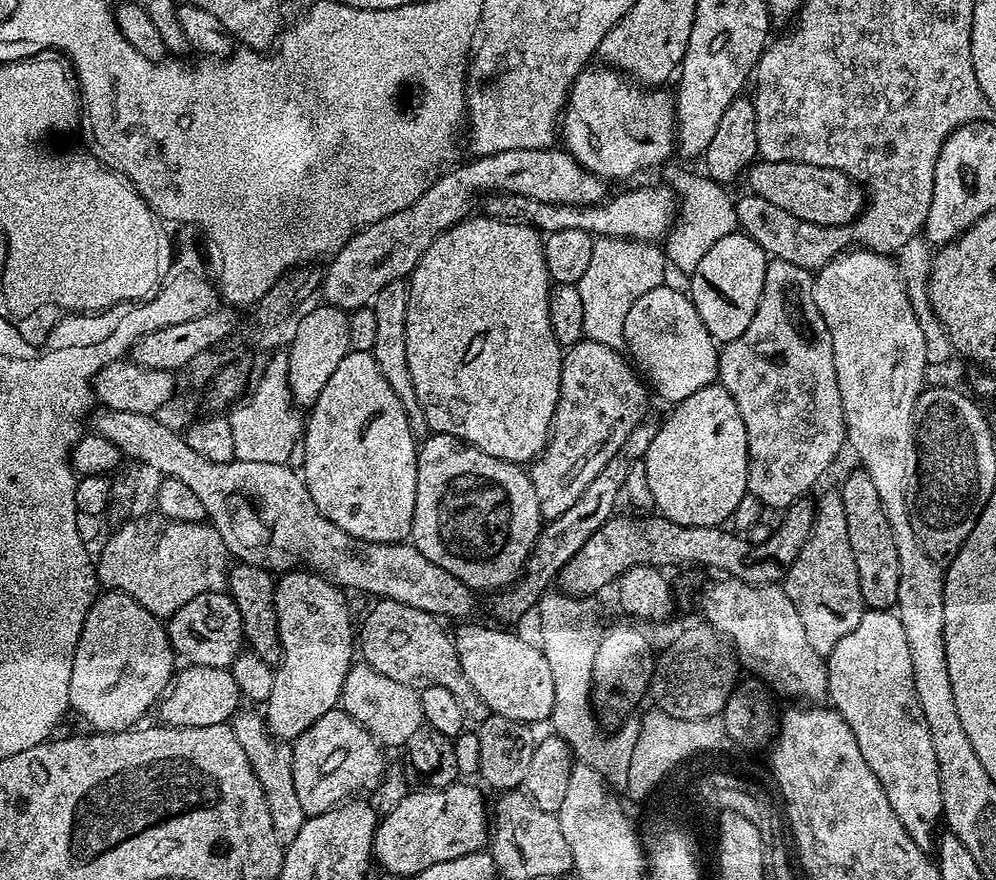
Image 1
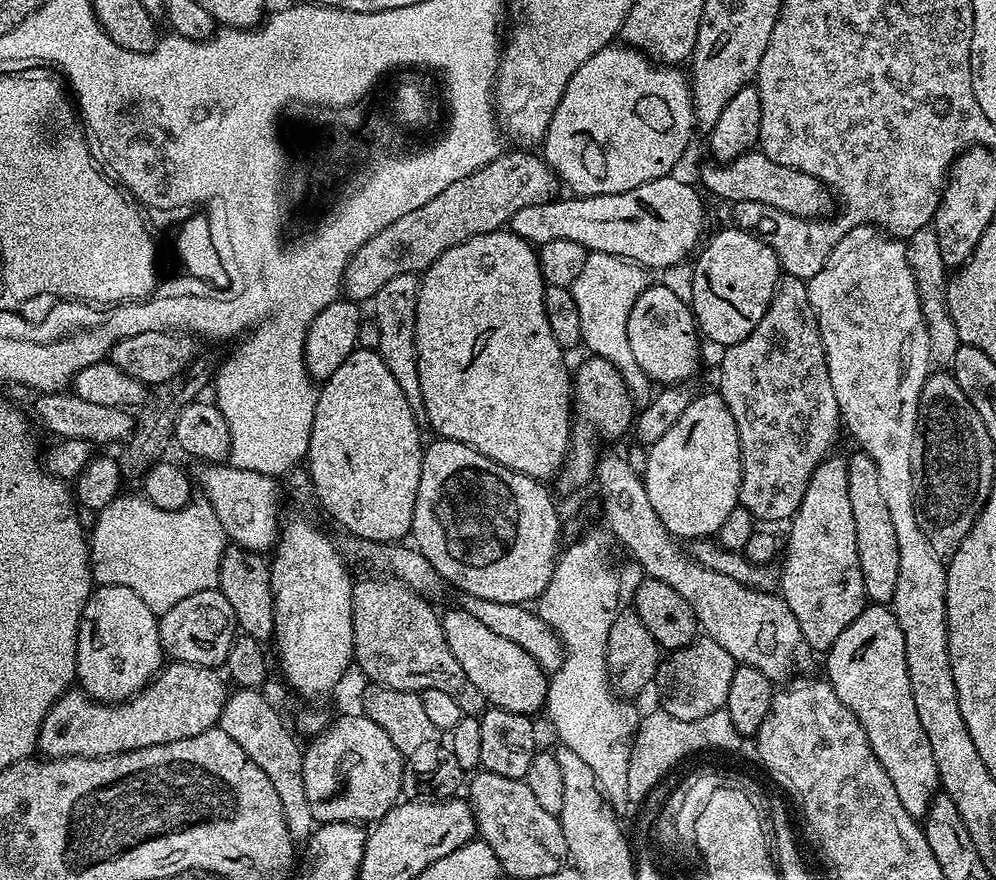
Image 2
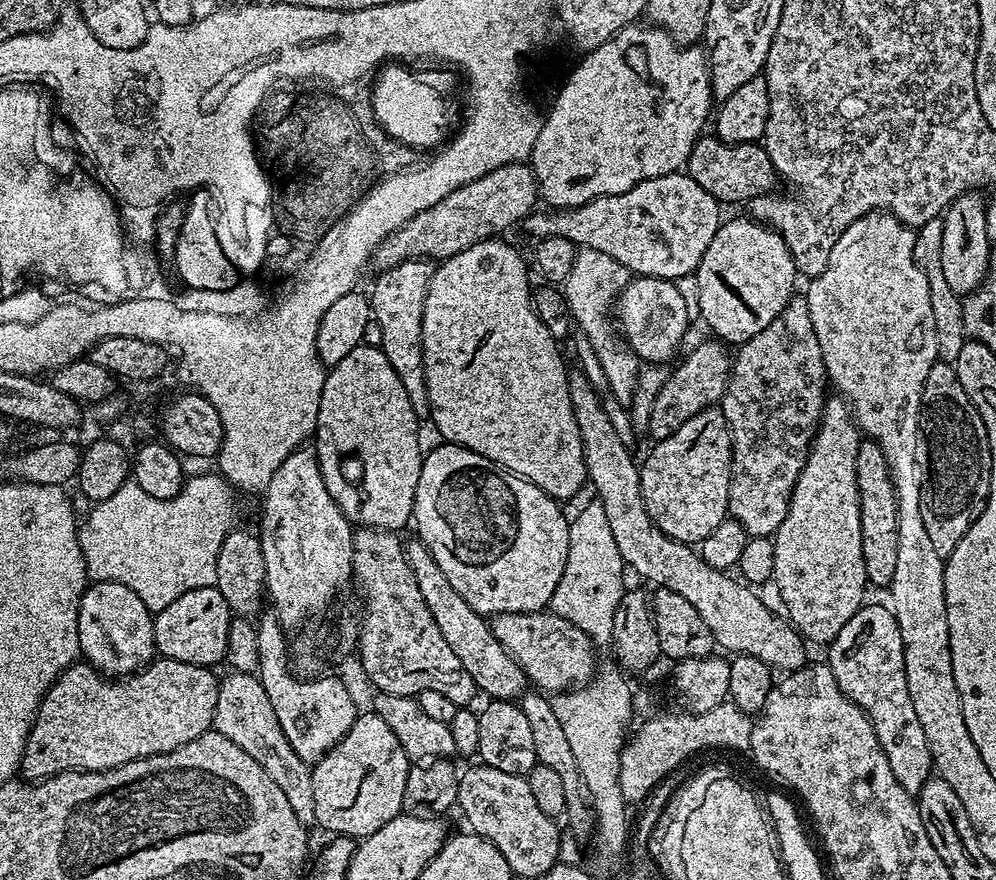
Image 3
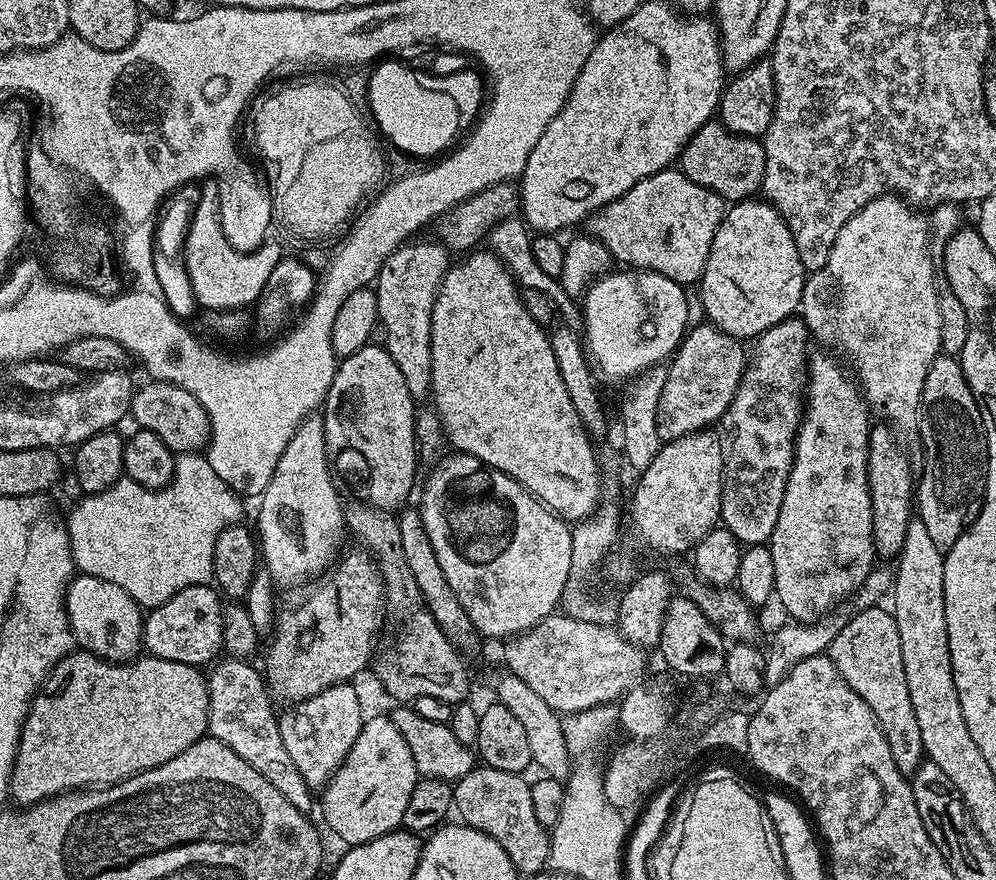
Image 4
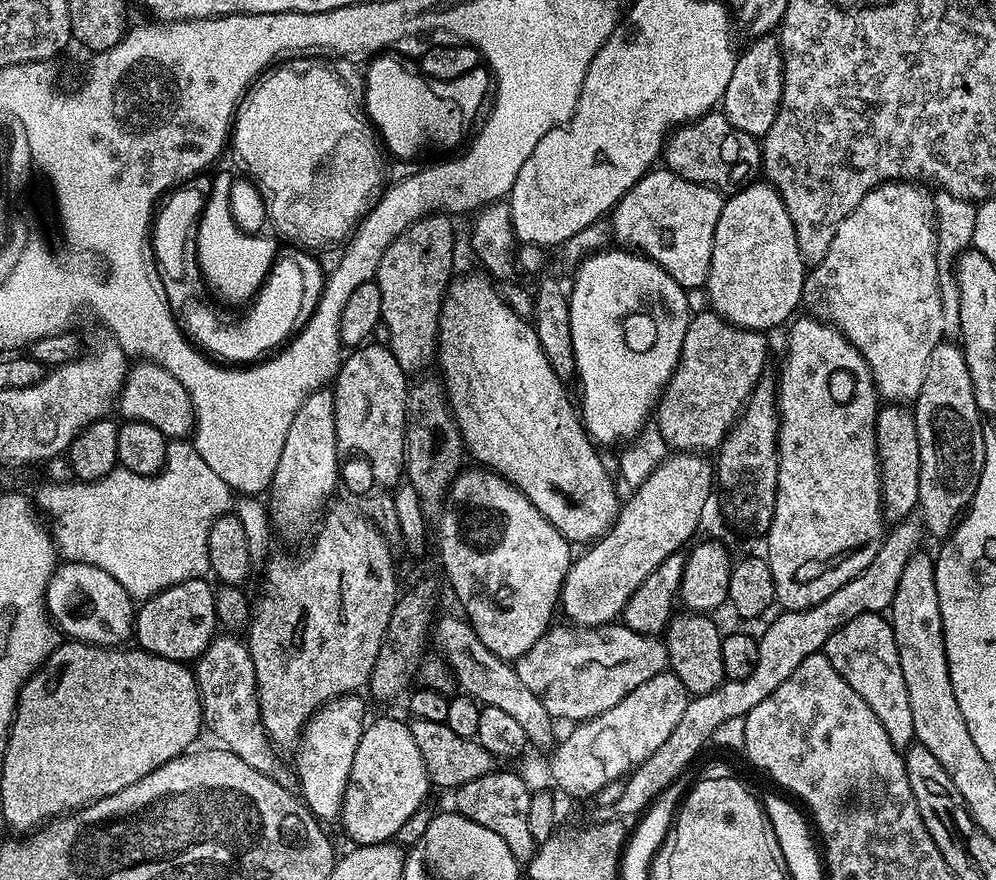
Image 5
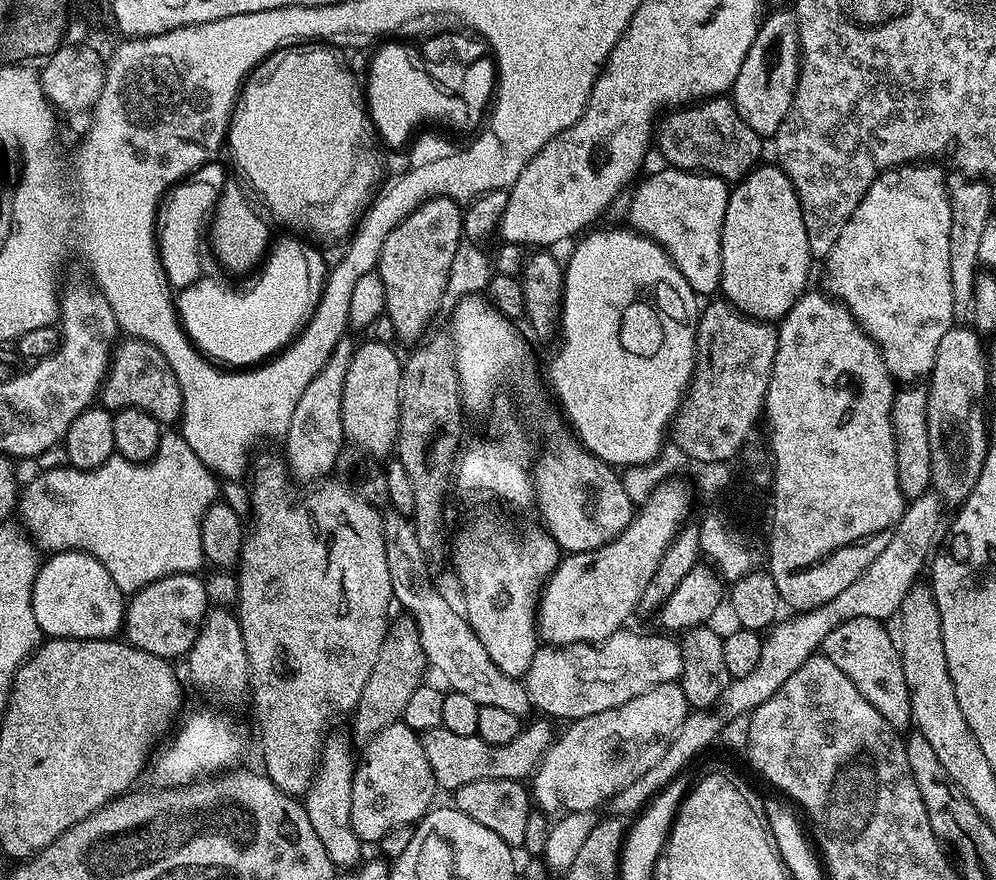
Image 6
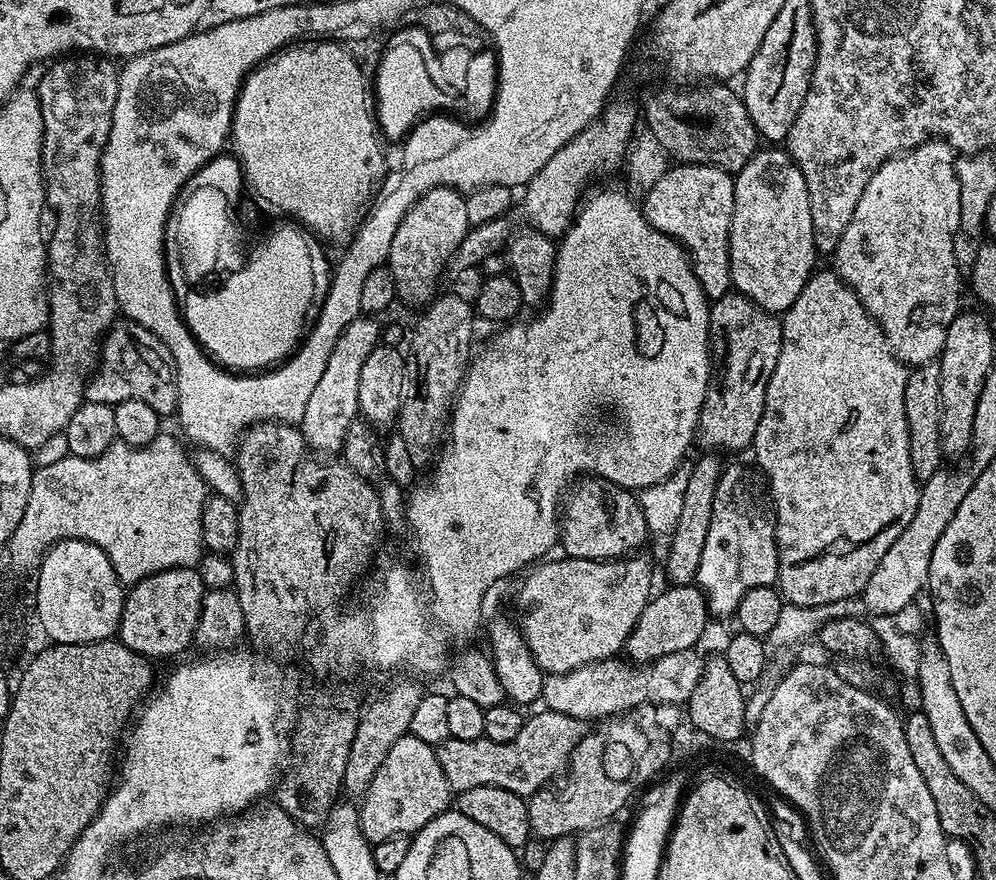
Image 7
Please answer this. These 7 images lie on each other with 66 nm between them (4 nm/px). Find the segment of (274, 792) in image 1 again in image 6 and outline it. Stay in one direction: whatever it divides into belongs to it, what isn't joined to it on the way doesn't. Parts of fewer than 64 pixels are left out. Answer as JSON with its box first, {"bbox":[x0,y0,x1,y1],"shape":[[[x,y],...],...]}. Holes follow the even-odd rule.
{"bbox":[188,607,249,696],"shape":[[[213,607],[205,616],[198,638],[188,651],[188,676],[200,688],[208,692],[225,692],[232,696],[249,687],[248,655],[246,642],[242,642],[242,626],[239,615],[227,607]]]}

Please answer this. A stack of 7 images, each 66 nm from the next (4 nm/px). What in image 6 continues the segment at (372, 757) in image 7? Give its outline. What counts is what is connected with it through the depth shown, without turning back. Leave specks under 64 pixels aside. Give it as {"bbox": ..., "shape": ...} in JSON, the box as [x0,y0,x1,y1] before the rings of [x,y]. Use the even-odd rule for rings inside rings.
{"bbox":[352,614,428,746],"shape":[[[409,614],[400,615],[402,616],[395,615],[389,623],[387,636],[375,660],[374,670],[371,671],[370,679],[362,690],[358,706],[352,713],[352,719],[354,719],[352,732],[358,746],[367,744],[381,730],[392,723],[397,723],[403,717],[408,699],[423,683],[424,672],[428,670],[416,619]]]}

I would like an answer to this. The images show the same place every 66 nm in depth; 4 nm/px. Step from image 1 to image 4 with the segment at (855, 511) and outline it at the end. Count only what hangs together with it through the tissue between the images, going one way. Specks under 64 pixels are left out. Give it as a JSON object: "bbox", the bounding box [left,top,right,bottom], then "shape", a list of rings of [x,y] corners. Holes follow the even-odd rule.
{"bbox":[868,422,914,561],"shape":[[[876,422],[868,430],[868,485],[872,511],[872,545],[881,560],[895,561],[906,539],[906,526],[914,516],[914,468],[906,453],[900,449],[897,433],[883,422]]]}

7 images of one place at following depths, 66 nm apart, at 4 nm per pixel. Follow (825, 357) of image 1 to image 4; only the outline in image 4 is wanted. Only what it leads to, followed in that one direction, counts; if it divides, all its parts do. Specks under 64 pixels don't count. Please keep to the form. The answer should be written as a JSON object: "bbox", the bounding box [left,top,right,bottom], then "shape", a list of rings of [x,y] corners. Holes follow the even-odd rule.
{"bbox":[719,318,810,546],"shape":[[[800,318],[778,322],[761,336],[755,337],[753,344],[756,345],[750,348],[742,382],[738,382],[738,390],[722,421],[726,447],[719,523],[728,528],[730,534],[734,534],[734,538],[744,546],[768,544],[774,534],[774,526],[778,526],[778,510],[782,510],[782,494],[786,492],[786,482],[792,469],[792,455],[796,449],[796,434],[800,431],[800,418],[806,403],[806,396],[802,391],[802,369],[809,351],[808,340],[810,344],[808,327]]]}

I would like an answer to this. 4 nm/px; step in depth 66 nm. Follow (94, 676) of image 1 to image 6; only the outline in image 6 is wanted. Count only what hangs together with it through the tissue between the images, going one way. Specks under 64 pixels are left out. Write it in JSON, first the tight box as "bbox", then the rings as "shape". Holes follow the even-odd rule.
{"bbox":[32,552,126,640],"shape":[[[57,552],[45,560],[48,561],[39,565],[32,587],[32,609],[41,633],[58,640],[111,640],[119,637],[124,626],[126,596],[114,586],[110,570],[85,552]]]}

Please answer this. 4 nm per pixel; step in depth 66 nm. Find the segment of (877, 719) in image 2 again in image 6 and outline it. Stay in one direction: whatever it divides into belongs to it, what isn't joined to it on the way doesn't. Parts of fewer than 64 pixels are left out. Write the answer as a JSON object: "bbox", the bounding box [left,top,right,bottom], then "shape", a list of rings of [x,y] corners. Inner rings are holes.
{"bbox":[822,618,913,730],"shape":[[[850,618],[835,626],[822,645],[822,654],[858,686],[858,694],[886,718],[888,725],[897,730],[913,723],[911,694],[908,692],[906,674],[897,641],[887,632],[885,625],[874,618]]]}

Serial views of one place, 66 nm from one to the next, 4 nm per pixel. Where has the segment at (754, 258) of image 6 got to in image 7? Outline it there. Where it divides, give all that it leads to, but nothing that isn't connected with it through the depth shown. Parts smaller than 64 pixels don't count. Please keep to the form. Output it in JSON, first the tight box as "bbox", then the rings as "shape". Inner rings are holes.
{"bbox":[728,146,818,314],"shape":[[[772,146],[769,152],[757,151],[746,162],[734,179],[734,210],[728,235],[728,257],[730,258],[730,274],[732,288],[739,295],[752,300],[757,308],[764,308],[773,314],[783,314],[788,307],[802,294],[802,286],[806,286],[809,276],[813,275],[812,263],[818,259],[818,253],[812,237],[812,219],[810,218],[810,198],[806,190],[806,182],[802,178],[800,168],[793,163],[787,151]]]}

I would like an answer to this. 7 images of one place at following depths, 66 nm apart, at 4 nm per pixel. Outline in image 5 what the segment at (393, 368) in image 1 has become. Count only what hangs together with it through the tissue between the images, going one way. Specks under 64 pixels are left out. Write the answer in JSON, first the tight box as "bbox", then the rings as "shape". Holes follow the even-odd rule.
{"bbox":[375,214,456,374],"shape":[[[433,214],[416,220],[409,228],[402,230],[386,246],[382,254],[382,262],[375,274],[375,282],[378,290],[382,290],[382,314],[381,321],[390,330],[390,342],[387,347],[391,348],[398,366],[406,374],[420,372],[428,363],[435,361],[438,356],[438,337],[440,334],[440,308],[444,304],[444,294],[449,284],[454,279],[452,273],[452,259],[456,256],[456,236],[452,233],[452,224],[447,215]]]}

